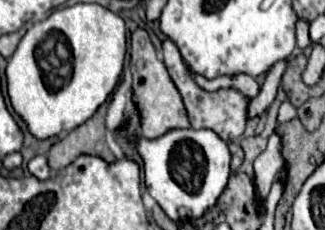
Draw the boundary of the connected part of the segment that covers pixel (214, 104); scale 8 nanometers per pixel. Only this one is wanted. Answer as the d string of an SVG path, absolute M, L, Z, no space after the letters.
M164 40L162 42L162 50L164 50L164 64L170 72L170 78L174 80L176 88L180 90L182 94L182 100L184 100L184 106L188 110L188 116L190 116L190 122L192 122L192 128L210 128L214 130L220 138L224 138L226 142L232 142L236 138L242 136L244 128L246 128L246 120L248 120L248 98L236 90L236 88L224 88L224 90L218 90L218 92L204 92L192 72L188 70L186 62L182 60L176 44L172 40Z

